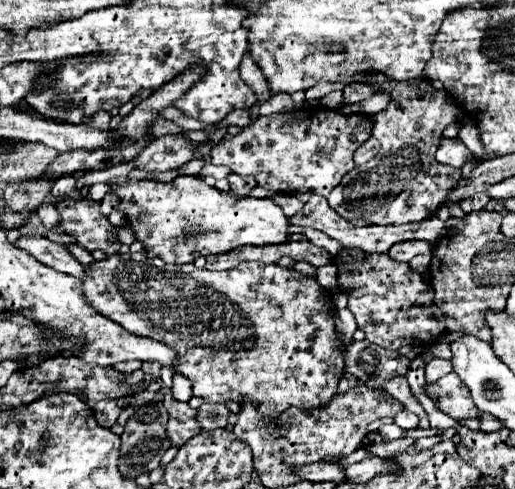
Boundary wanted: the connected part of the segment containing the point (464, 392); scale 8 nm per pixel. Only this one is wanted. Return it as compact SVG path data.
M454 371L444 375L436 383L428 383L426 393L438 405L440 411L448 413L450 417L457 421L478 418L480 415L476 405L474 405L474 401L472 401L472 397L470 397L470 391L456 377Z

